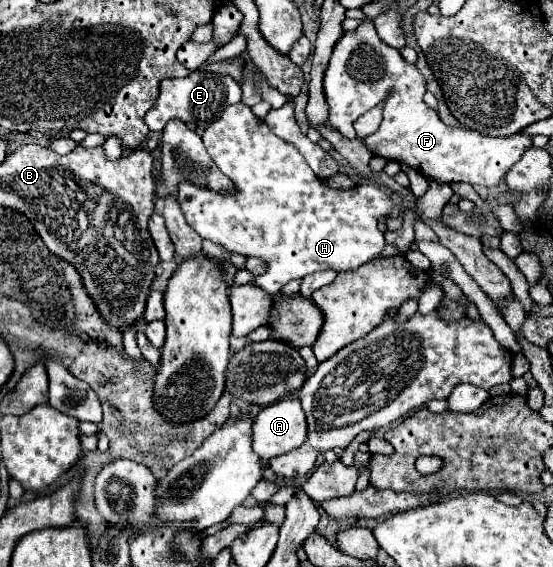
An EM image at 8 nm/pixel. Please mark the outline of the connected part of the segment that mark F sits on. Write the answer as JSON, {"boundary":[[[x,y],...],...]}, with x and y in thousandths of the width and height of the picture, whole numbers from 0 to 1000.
{"boundary":[[[667,34],[656,37],[642,55],[620,58],[584,136],[584,164],[595,185],[591,213],[602,228],[627,245],[642,245],[642,210],[693,178],[696,189],[689,224],[675,238],[660,242],[664,259],[671,259],[675,273],[761,298],[761,305],[783,319],[841,319],[852,326],[892,330],[960,256],[960,242],[953,238],[884,242],[852,228],[808,224],[794,210],[790,196],[769,185],[769,160],[772,146],[761,125],[736,111],[718,86],[693,76]]]}

